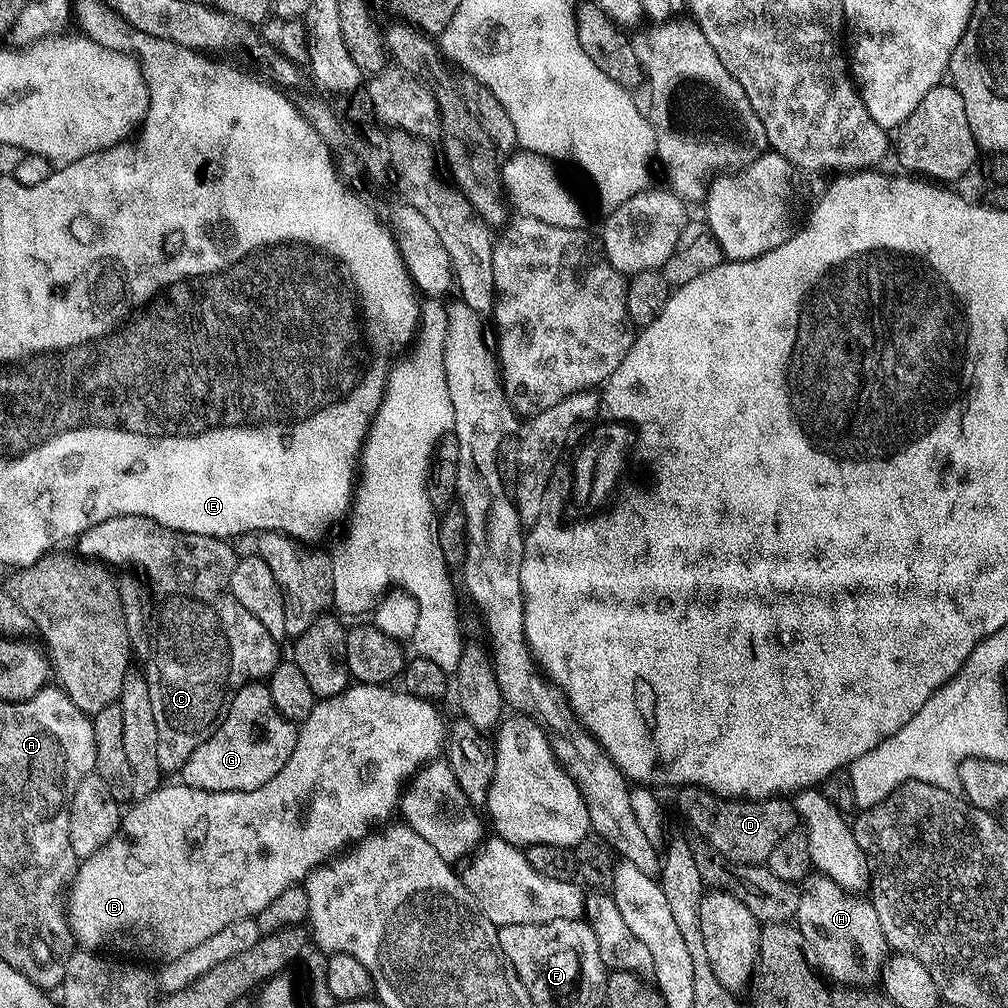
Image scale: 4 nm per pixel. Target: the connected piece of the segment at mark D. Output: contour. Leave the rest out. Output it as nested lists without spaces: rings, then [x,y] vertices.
[[[691,786],[681,787],[677,792],[680,793],[676,796],[676,808],[684,815],[685,822],[697,832],[695,835],[710,846],[714,846],[714,850],[718,850],[718,854],[722,854],[725,860],[735,865],[763,865],[770,858],[770,850],[774,850],[774,846],[778,846],[778,842],[782,842],[782,838],[786,838],[786,834],[797,831],[798,828],[796,809],[789,801],[787,804],[787,799],[784,798],[730,800],[726,796],[715,796],[705,788]]]

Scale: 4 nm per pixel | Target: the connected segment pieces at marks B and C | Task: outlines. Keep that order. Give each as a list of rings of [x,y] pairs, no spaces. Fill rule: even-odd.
[[[353,683],[342,694],[331,696],[326,700],[317,700],[314,710],[310,710],[310,718],[306,718],[299,725],[294,754],[290,754],[286,766],[282,766],[282,770],[278,770],[278,774],[274,774],[274,778],[270,778],[266,786],[258,786],[249,792],[207,792],[191,788],[183,782],[175,782],[176,784],[164,782],[160,787],[141,795],[144,797],[140,801],[137,799],[131,805],[133,808],[129,812],[127,809],[121,815],[120,828],[114,834],[114,838],[110,838],[110,842],[106,842],[102,850],[79,861],[76,877],[72,879],[71,889],[66,897],[68,924],[72,927],[75,943],[84,950],[104,950],[107,949],[104,948],[107,944],[113,944],[114,947],[124,951],[121,953],[125,957],[139,958],[144,962],[149,962],[148,960],[167,962],[174,958],[182,958],[182,954],[190,954],[194,946],[202,946],[206,938],[211,938],[218,934],[218,930],[230,926],[230,922],[253,919],[262,910],[266,910],[266,906],[270,906],[270,902],[274,902],[274,898],[278,898],[282,890],[297,887],[307,880],[313,872],[327,865],[333,859],[331,856],[342,851],[347,844],[355,845],[363,841],[369,835],[367,832],[379,820],[388,820],[392,816],[392,811],[397,811],[402,793],[409,781],[425,767],[426,762],[435,761],[436,755],[439,752],[441,755],[446,748],[446,724],[444,726],[443,714],[436,709],[439,707],[431,700],[411,696],[403,690],[395,692],[394,689],[395,687],[383,684]]]
[[[119,516],[106,518],[106,522],[98,522],[98,526],[90,526],[75,541],[79,555],[91,558],[96,562],[107,561],[112,564],[129,564],[141,577],[146,578],[148,591],[152,594],[154,611],[148,637],[150,646],[146,663],[148,672],[148,693],[150,694],[150,710],[154,710],[154,726],[158,726],[158,762],[161,773],[179,773],[184,767],[186,758],[218,730],[228,713],[230,702],[238,690],[247,684],[263,681],[271,676],[276,665],[282,659],[277,641],[272,635],[234,598],[228,589],[230,574],[234,574],[234,566],[238,552],[231,548],[227,539],[218,536],[203,536],[189,532],[175,532],[172,528],[163,528],[158,522],[141,516]]]

